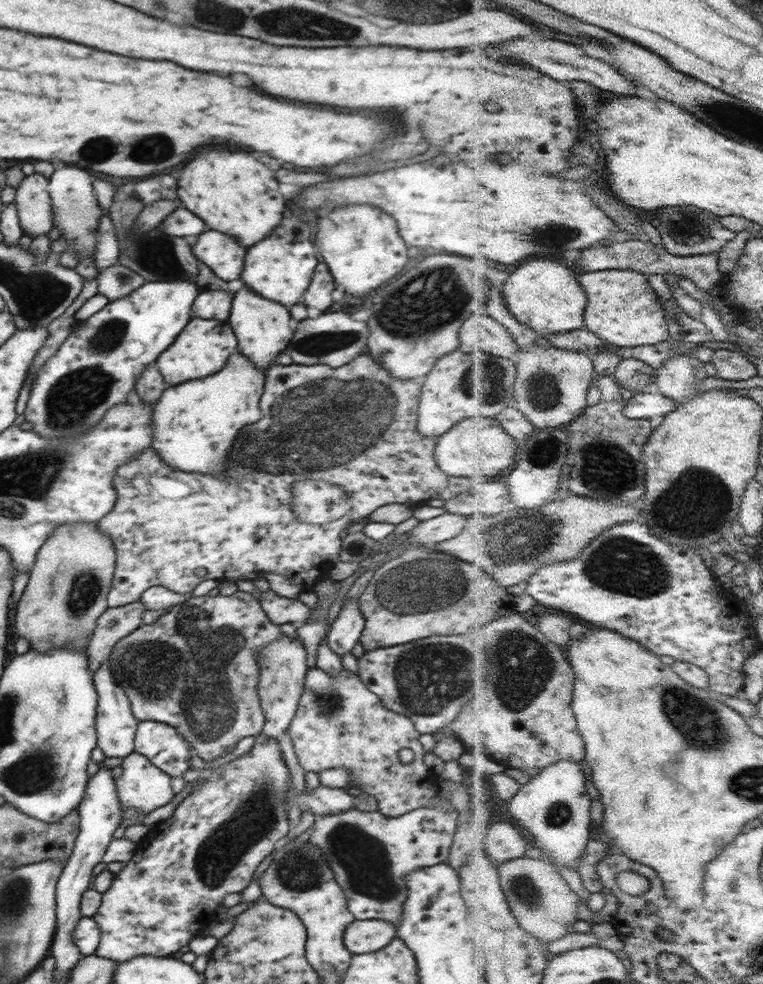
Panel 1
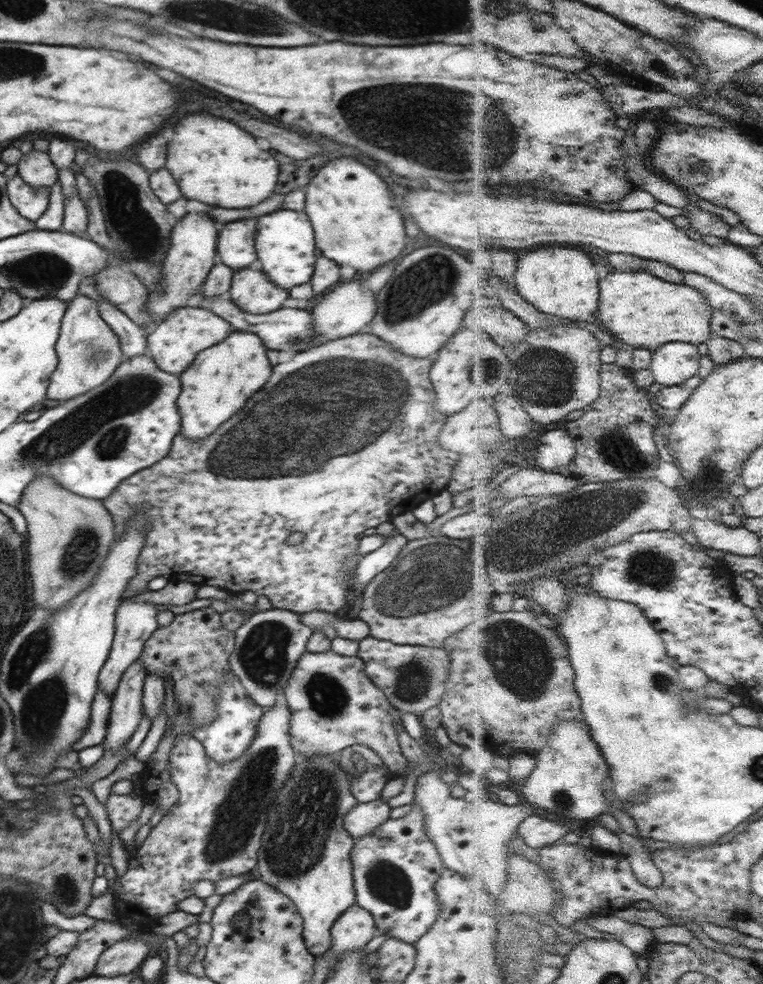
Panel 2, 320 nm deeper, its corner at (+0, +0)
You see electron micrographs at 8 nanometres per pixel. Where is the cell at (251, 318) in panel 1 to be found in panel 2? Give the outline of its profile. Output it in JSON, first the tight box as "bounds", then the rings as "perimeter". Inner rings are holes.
{"bounds":[229,270,288,315],"perimeter":[[[236,270],[231,282],[229,299],[250,314],[267,315],[272,310],[282,308],[288,298],[288,292],[280,286],[272,284],[262,272],[258,270]]]}

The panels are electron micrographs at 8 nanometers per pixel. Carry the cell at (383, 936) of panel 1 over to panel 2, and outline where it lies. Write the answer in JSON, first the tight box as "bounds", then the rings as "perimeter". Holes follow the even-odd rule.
{"bounds":[331,904,377,965],"perimeter":[[[356,904],[344,911],[331,928],[331,957],[336,965],[339,955],[364,948],[377,928],[372,913]]]}

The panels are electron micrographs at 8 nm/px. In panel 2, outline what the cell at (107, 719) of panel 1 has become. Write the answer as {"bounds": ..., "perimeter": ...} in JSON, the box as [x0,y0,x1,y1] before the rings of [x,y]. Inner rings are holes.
{"bounds":[99,599,159,699],"perimeter":[[[125,599],[117,608],[115,614],[115,635],[113,636],[111,651],[99,674],[99,686],[106,690],[107,695],[111,699],[124,671],[141,656],[145,642],[152,636],[152,633],[159,628],[159,624],[157,623],[158,613],[159,610],[154,603],[132,602],[130,599]]]}

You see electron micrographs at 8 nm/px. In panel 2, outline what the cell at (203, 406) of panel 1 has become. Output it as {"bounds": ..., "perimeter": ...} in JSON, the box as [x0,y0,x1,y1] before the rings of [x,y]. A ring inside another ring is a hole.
{"bounds":[176,330,273,440],"perimeter":[[[232,330],[222,343],[198,353],[192,365],[179,375],[182,390],[176,408],[181,418],[180,433],[192,440],[203,439],[232,419],[270,378],[273,366],[266,352],[266,346],[256,334]]]}

